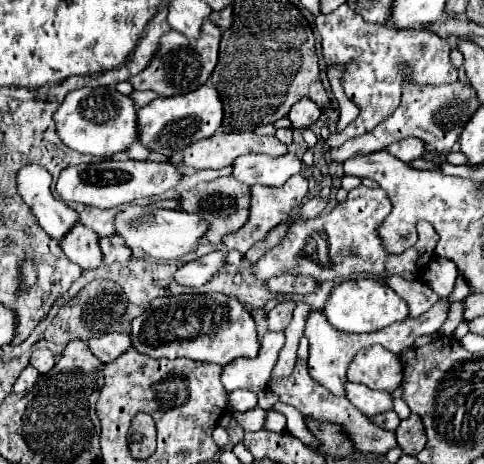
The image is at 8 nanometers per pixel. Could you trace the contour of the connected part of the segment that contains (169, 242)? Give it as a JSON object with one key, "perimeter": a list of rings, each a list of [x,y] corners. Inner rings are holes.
{"perimeter":[[[127,206],[117,214],[115,226],[117,234],[129,248],[139,248],[159,260],[179,260],[189,252],[195,252],[199,240],[209,230],[209,224],[205,224],[197,214],[189,214],[185,210],[161,210],[155,206]]]}

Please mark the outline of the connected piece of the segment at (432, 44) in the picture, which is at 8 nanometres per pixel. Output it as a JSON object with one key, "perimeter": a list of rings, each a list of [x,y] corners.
{"perimeter":[[[341,4],[331,14],[319,14],[317,30],[321,34],[321,50],[325,60],[351,60],[343,74],[343,90],[347,98],[359,106],[359,116],[341,132],[331,134],[325,142],[327,146],[341,146],[343,142],[363,136],[369,128],[379,126],[387,120],[399,106],[401,100],[401,74],[397,66],[401,62],[413,68],[411,80],[421,82],[433,80],[433,84],[447,84],[457,80],[457,68],[451,64],[451,42],[439,38],[429,28],[409,28],[409,32],[397,32],[397,28],[369,24],[359,14],[355,14],[347,4]]]}

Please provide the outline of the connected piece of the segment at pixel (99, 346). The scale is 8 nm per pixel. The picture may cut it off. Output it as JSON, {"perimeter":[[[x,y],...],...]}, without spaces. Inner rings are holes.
{"perimeter":[[[105,334],[99,340],[89,340],[89,350],[101,360],[101,362],[113,362],[115,358],[119,358],[127,348],[131,348],[129,344],[129,334]]]}

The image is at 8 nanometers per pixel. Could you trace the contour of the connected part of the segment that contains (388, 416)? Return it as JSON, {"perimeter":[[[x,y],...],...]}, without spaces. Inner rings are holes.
{"perimeter":[[[391,410],[391,412],[383,412],[383,414],[373,416],[371,422],[373,422],[373,424],[379,424],[379,426],[383,426],[383,428],[387,428],[387,430],[395,430],[401,420],[399,420],[399,416]]]}

